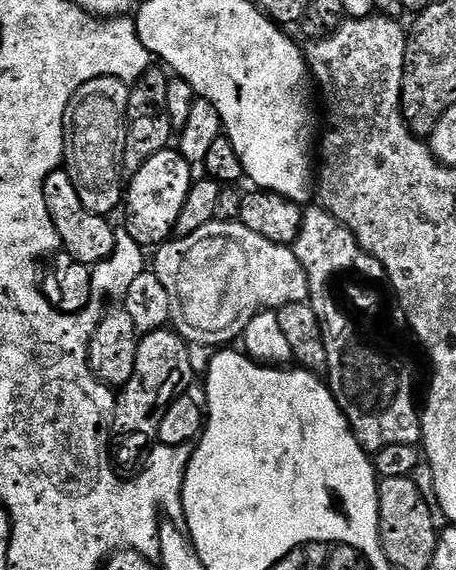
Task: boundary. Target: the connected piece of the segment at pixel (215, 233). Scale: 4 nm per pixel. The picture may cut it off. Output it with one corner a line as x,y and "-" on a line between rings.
211,221
205,227
201,227
197,231
193,231
193,235
188,237
175,237
174,239
168,239
163,242
154,250
155,253
155,266
153,266
153,272
157,279
161,281
162,287
165,287
166,291
179,291
179,297
193,297
193,311
181,311
185,317
187,323
177,323
173,326
176,333
183,338
184,341
191,345
206,345
213,347
213,335
219,335
221,337
221,329
225,329
225,325
229,325
229,321
233,321
233,313
239,315
241,309
247,309
249,307
249,315
257,316
257,314
264,311
278,311
283,305
289,303
301,303
307,301
309,298
309,279
307,278
307,272
305,267
297,259
294,248
286,245
278,245
277,243
269,243
269,239
261,239
261,235
256,235
254,231
249,231
249,227
245,227
238,221

